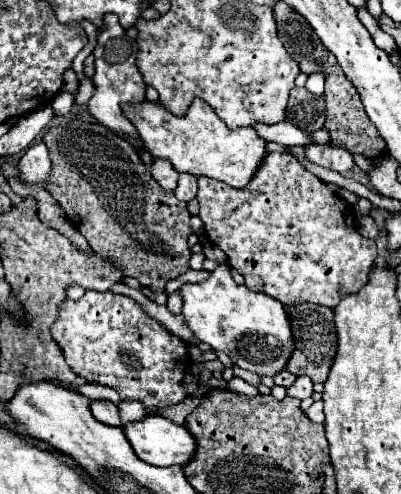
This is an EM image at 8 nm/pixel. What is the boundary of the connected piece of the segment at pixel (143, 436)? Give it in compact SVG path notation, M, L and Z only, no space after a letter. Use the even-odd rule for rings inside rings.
M148 415L146 419L124 427L124 431L126 431L126 437L128 437L134 453L150 465L158 465L158 467L180 465L180 467L184 467L196 453L196 439L190 435L190 431L184 425L178 425L160 415Z

